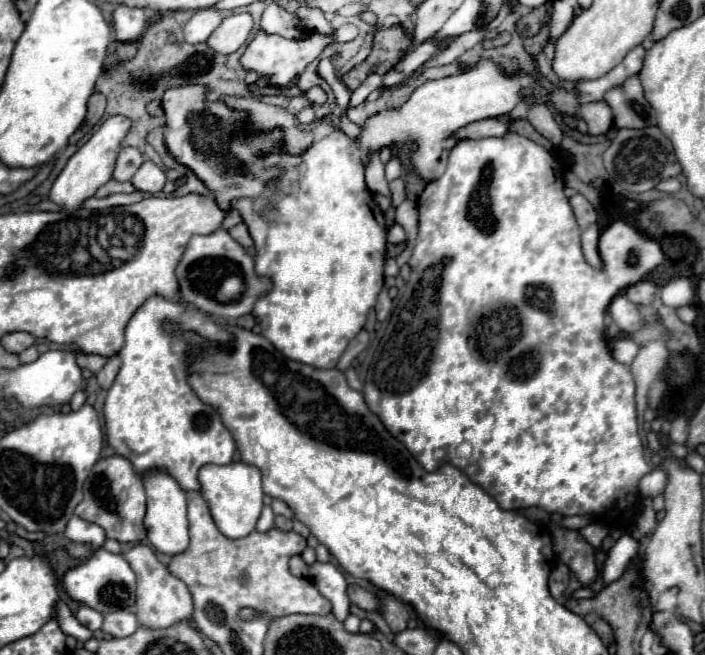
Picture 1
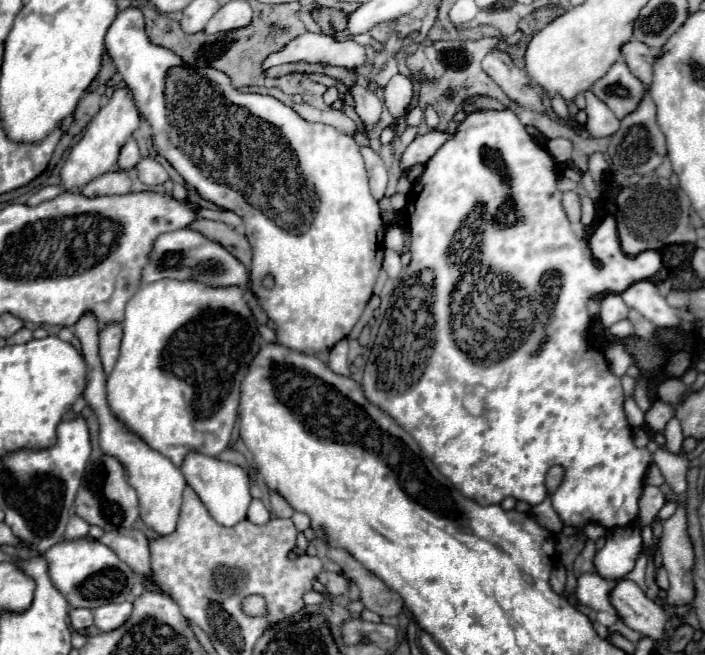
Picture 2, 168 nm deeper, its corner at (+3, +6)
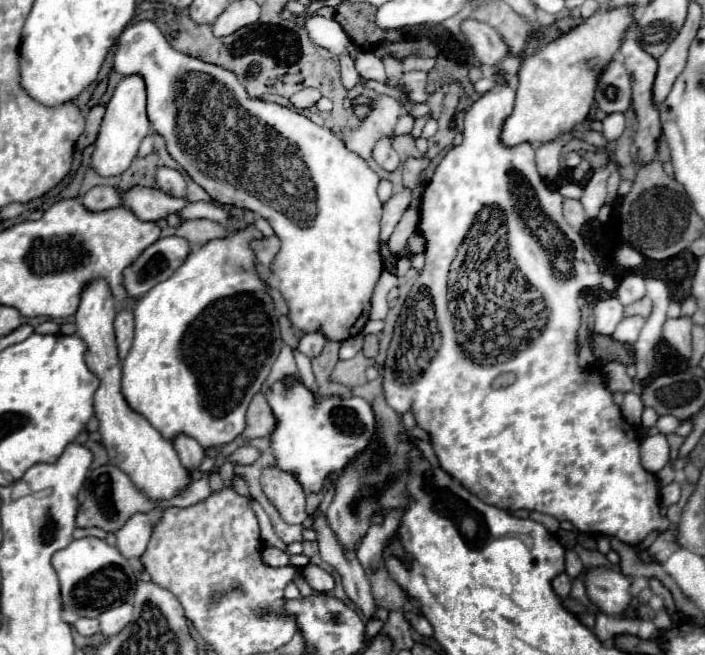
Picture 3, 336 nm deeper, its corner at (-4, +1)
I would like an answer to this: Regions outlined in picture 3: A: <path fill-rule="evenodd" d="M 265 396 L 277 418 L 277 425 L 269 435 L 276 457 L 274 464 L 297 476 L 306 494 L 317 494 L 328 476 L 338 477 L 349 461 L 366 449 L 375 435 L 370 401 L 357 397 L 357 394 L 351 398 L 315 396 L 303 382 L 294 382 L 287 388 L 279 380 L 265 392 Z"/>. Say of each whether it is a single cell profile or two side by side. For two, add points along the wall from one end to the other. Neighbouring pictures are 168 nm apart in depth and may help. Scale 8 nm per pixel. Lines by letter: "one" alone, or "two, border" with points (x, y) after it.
A: one

